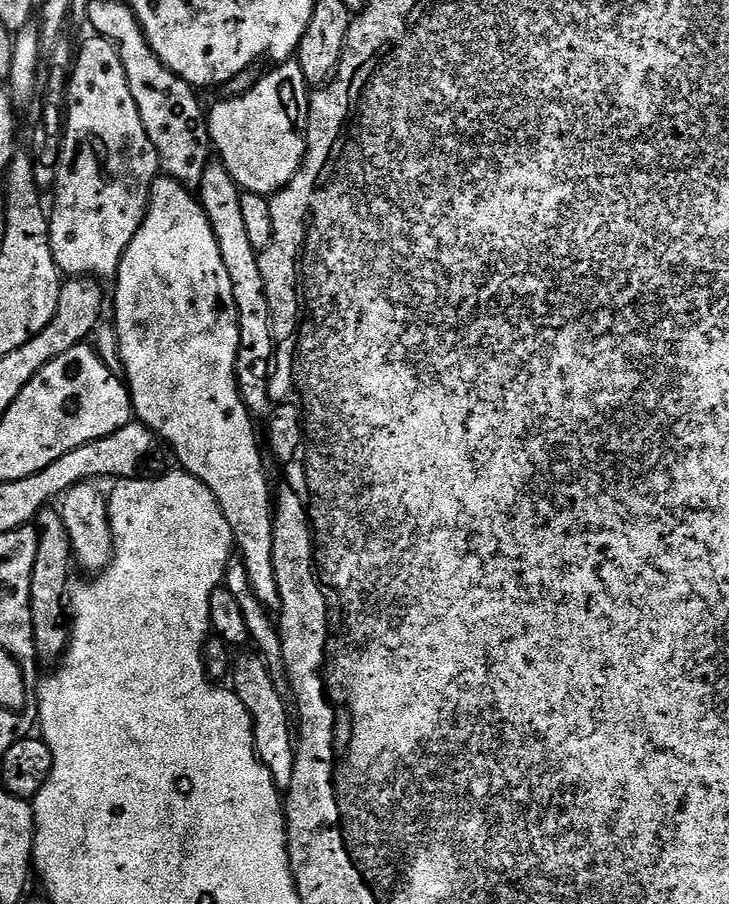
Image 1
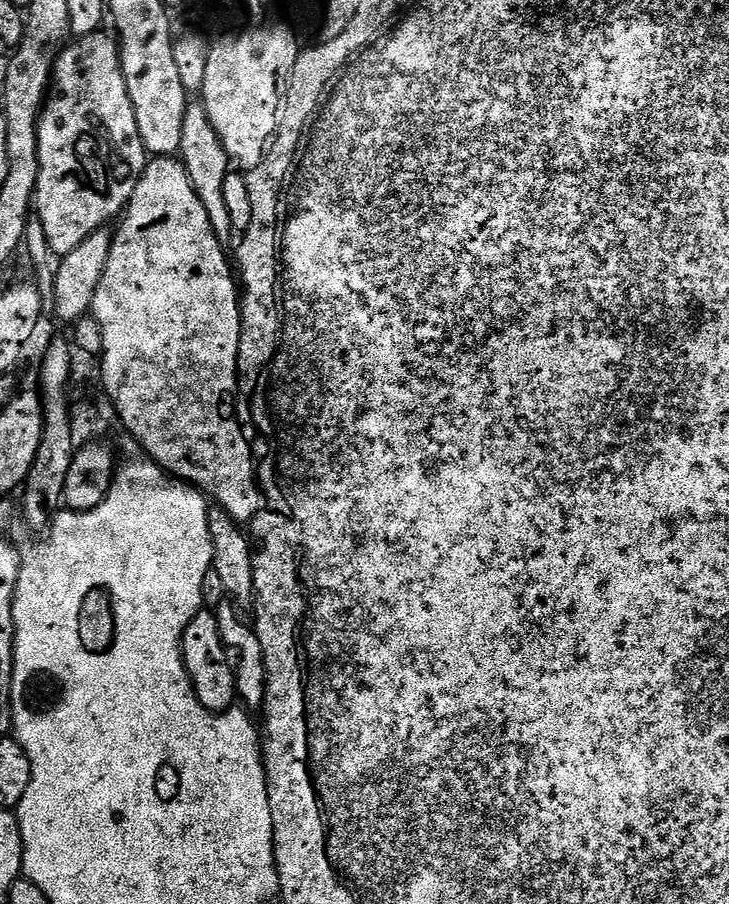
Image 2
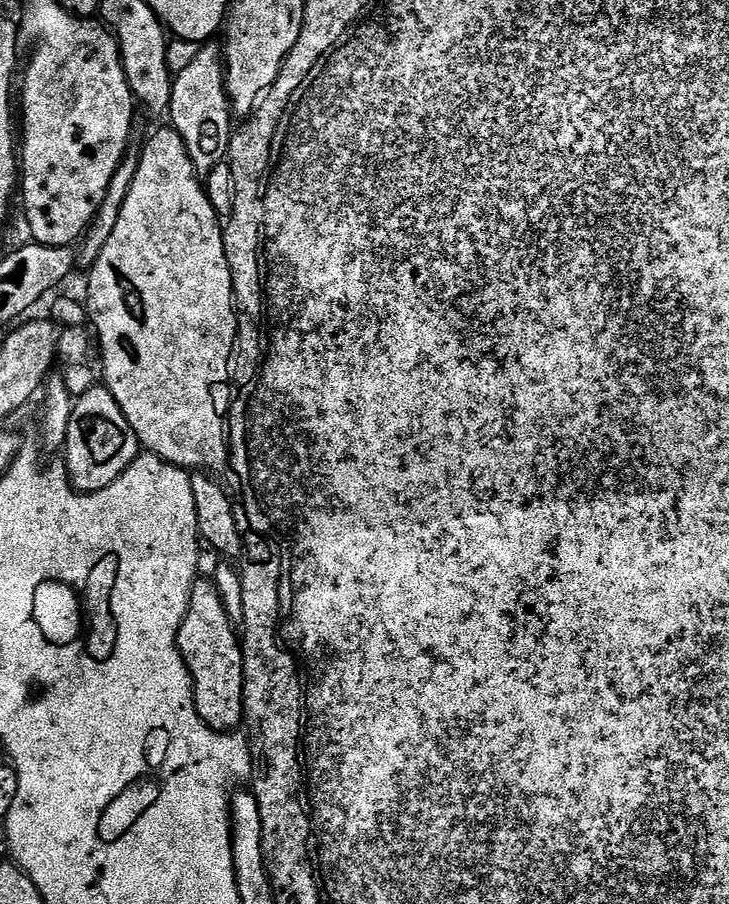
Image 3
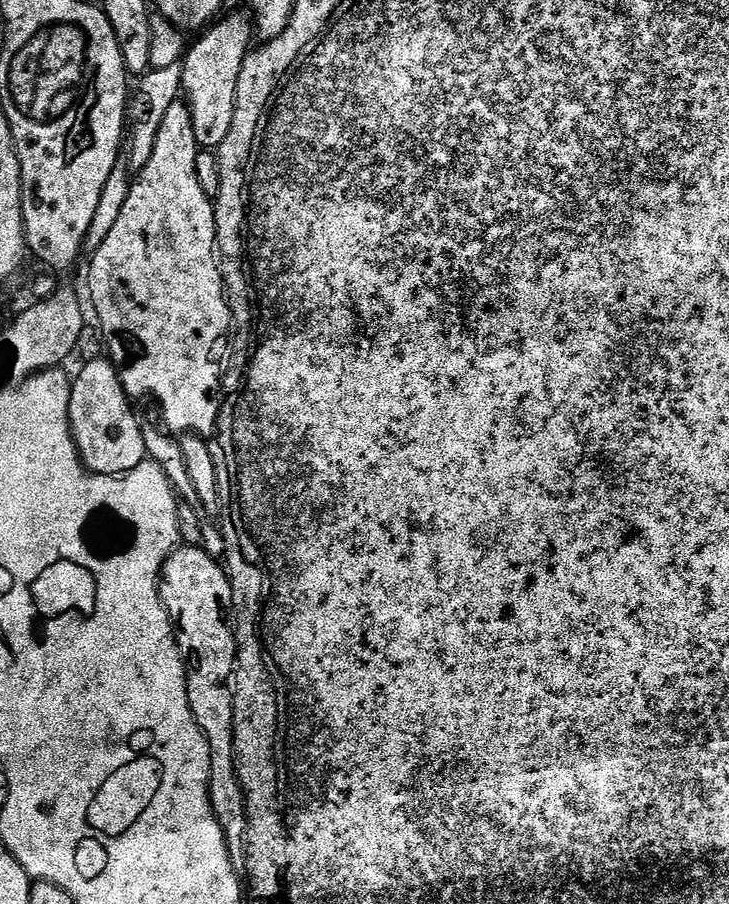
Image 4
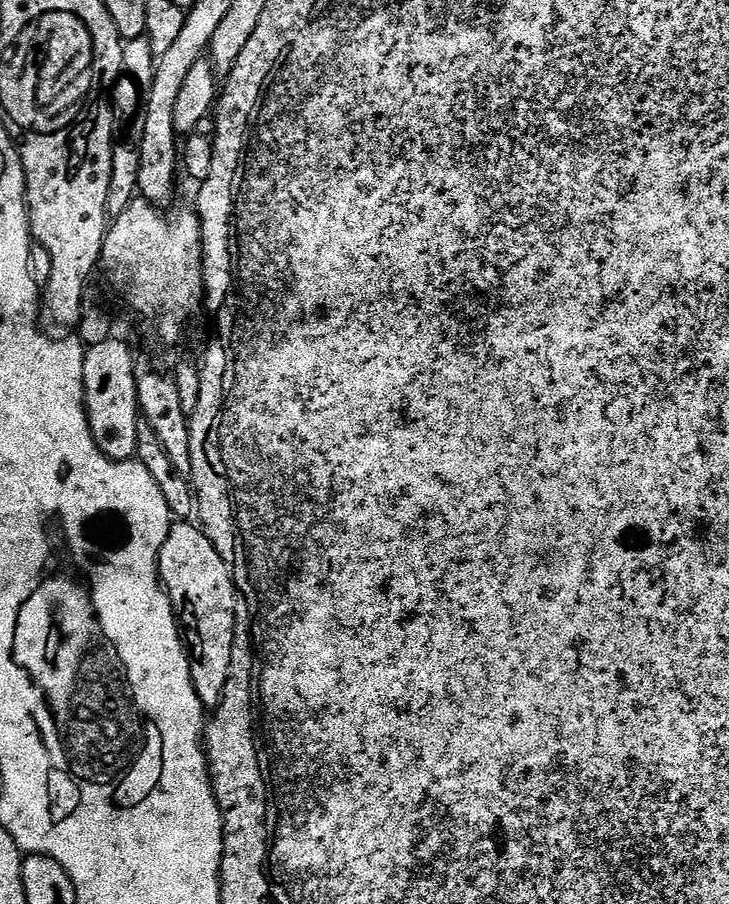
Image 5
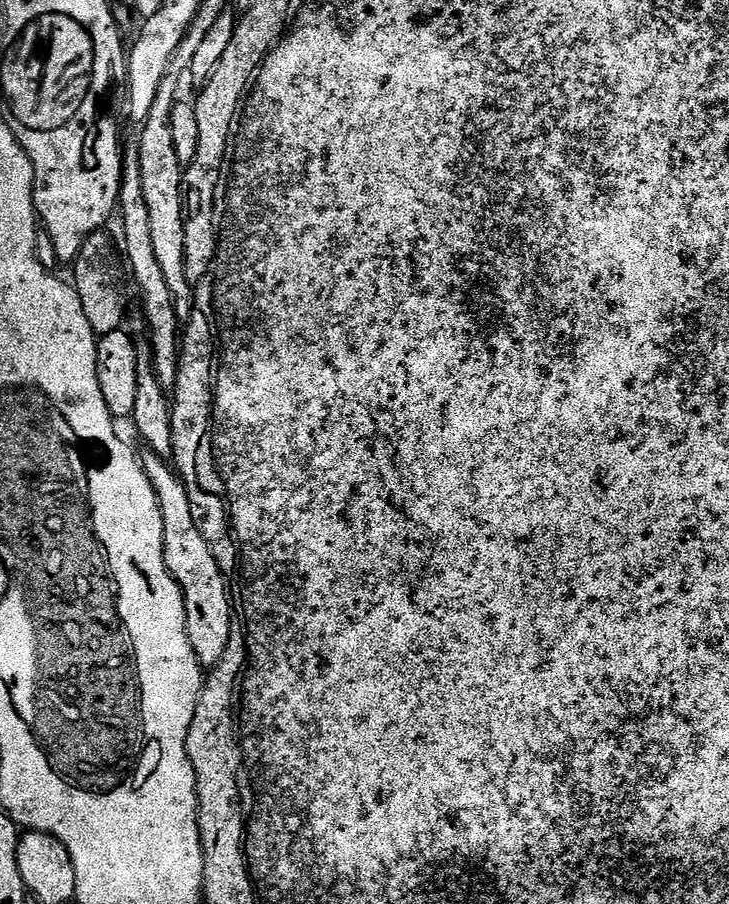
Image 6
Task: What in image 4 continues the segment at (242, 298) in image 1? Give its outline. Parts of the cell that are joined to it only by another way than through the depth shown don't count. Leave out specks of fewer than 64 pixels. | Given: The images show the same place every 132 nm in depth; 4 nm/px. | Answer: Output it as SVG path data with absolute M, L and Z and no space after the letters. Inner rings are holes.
M247 11L244 12L232 12L225 20L217 19L203 33L205 36L193 48L191 45L187 49L182 60L182 96L192 115L196 143L204 150L219 149L220 143L230 132L230 122L234 118L238 74L244 65L244 57L253 47L252 40L254 41L253 17Z

